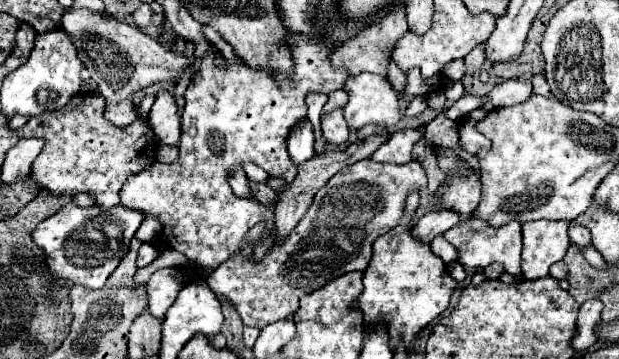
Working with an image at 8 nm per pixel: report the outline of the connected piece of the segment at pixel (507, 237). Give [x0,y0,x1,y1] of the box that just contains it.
[443,221,521,277]

